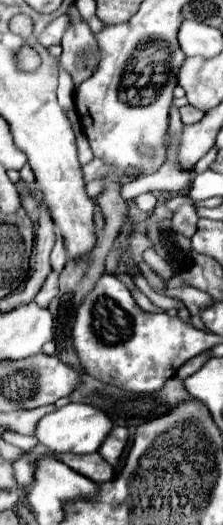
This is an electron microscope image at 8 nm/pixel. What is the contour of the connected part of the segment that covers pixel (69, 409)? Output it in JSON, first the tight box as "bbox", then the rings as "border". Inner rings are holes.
{"bbox":[35,403,113,453],"border":[[[69,403],[57,409],[55,413],[45,415],[37,423],[35,435],[41,445],[53,449],[55,453],[95,453],[105,441],[105,437],[111,433],[111,429],[113,429],[113,421],[109,421],[109,417],[101,413],[101,409],[85,403]]]}

